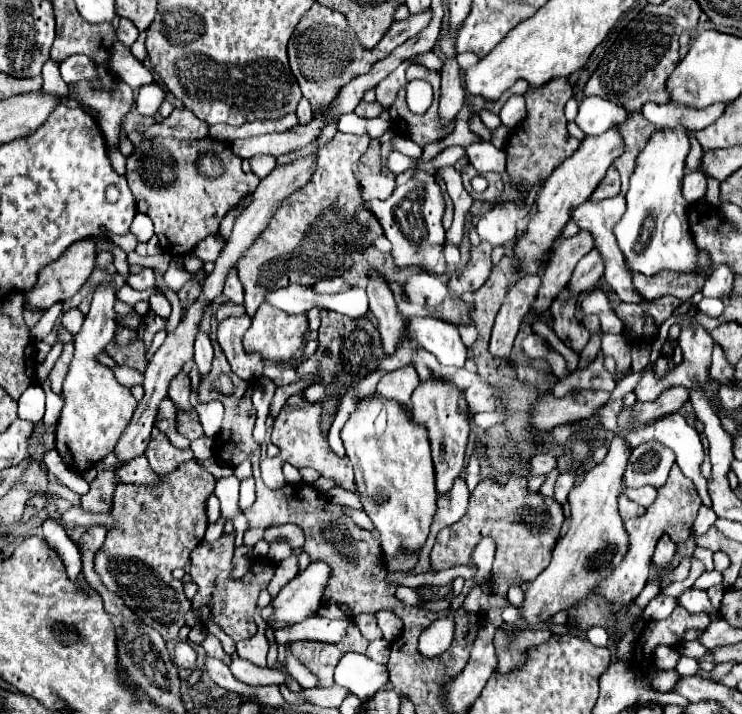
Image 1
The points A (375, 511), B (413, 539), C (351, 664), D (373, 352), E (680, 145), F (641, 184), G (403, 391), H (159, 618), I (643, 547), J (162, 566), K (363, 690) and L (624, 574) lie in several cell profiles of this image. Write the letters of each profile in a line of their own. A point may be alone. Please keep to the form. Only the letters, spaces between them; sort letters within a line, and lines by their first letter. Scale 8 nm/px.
A B
C K
D
E F
G
H J
I L

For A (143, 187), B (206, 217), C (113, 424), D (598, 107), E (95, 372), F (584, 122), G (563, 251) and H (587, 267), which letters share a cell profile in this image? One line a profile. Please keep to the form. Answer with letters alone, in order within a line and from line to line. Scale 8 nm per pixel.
A B
C E
D F
G
H

